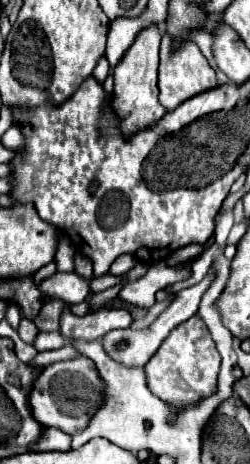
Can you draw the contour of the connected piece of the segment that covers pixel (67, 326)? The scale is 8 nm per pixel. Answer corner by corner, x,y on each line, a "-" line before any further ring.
65,304
59,316
59,332
71,340
99,340
115,328
129,328
131,322
131,314
123,308
101,308
87,316
75,316
71,304

